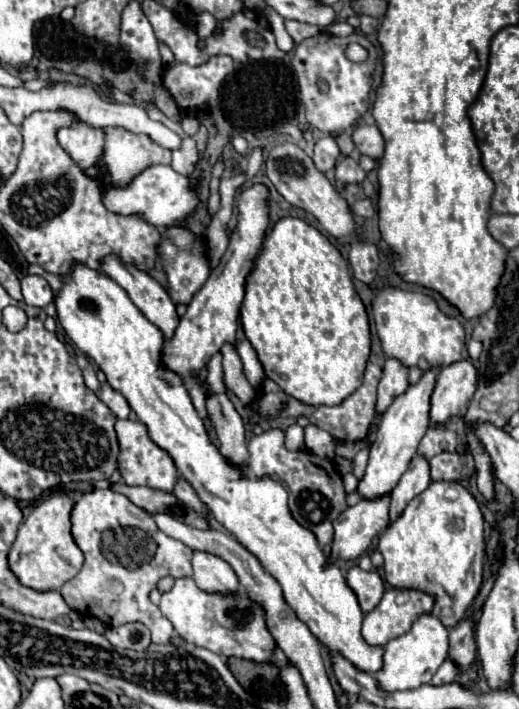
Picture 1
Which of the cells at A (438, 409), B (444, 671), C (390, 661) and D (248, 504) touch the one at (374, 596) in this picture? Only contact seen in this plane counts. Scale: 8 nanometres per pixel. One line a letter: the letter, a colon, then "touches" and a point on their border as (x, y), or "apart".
A: apart
B: apart
C: apart
D: touches (354, 592)

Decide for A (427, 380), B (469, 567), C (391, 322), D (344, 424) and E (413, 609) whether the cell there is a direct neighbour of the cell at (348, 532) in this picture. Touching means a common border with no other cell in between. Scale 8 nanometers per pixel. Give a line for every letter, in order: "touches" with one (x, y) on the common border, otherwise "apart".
A: touches (375, 497)
B: touches (383, 530)
C: apart
D: apart
E: apart

